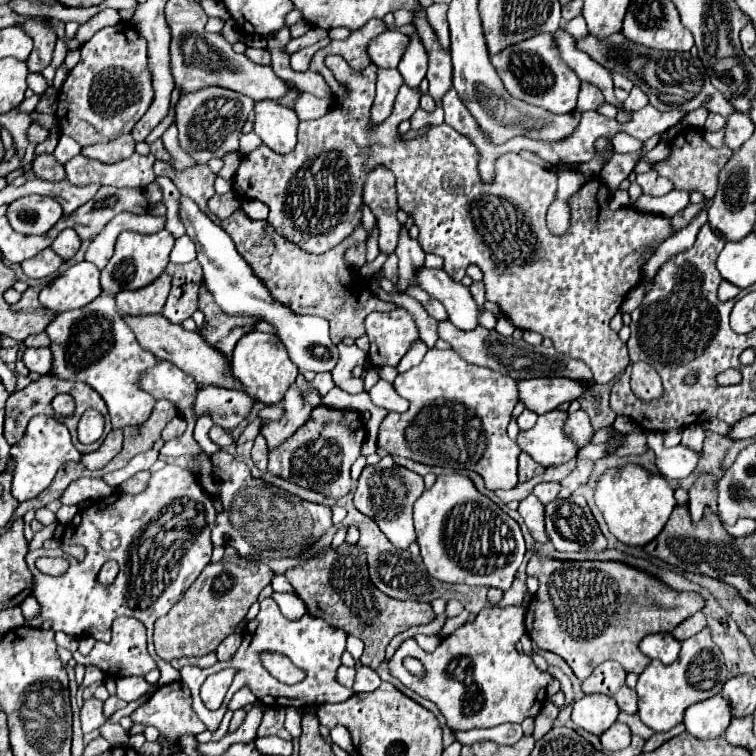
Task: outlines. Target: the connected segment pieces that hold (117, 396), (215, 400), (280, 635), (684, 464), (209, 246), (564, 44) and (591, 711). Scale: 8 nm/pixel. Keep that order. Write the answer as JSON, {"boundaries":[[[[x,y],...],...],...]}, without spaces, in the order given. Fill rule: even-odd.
{"boundaries":[[[[100,294],[88,308],[56,314],[46,334],[52,340],[52,374],[62,380],[80,380],[92,386],[104,398],[114,428],[128,424],[142,426],[148,420],[156,400],[140,388],[140,376],[158,360],[138,344],[124,318],[116,312],[114,296]]],[[[204,386],[198,390],[194,412],[196,416],[210,414],[212,422],[224,430],[234,430],[252,410],[254,400],[244,390],[226,390]]],[[[266,598],[266,600],[260,602],[258,616],[244,630],[242,644],[238,648],[238,652],[228,662],[216,662],[214,666],[206,668],[206,670],[202,670],[198,666],[184,666],[180,670],[180,676],[182,676],[182,682],[192,692],[194,712],[206,724],[208,730],[216,730],[222,716],[224,716],[224,712],[226,712],[228,700],[244,684],[248,684],[250,690],[254,692],[254,696],[262,704],[268,704],[268,706],[302,706],[302,708],[308,708],[308,706],[316,706],[316,704],[322,704],[322,702],[344,702],[348,696],[354,694],[352,688],[346,688],[336,680],[336,670],[340,666],[340,658],[342,658],[344,650],[346,650],[346,632],[340,632],[340,630],[332,628],[330,624],[326,624],[324,620],[314,618],[310,614],[304,614],[300,620],[292,622],[292,620],[282,616],[282,612],[278,610],[278,606],[276,606],[276,602],[272,598]],[[262,650],[280,652],[280,654],[288,656],[298,668],[302,668],[306,672],[306,678],[302,682],[298,682],[298,684],[292,684],[292,686],[278,682],[274,676],[268,674],[268,670],[264,666],[260,666],[258,652],[262,652]],[[222,668],[236,668],[238,674],[234,676],[234,682],[232,682],[232,686],[230,686],[230,690],[226,694],[224,704],[218,710],[208,710],[204,706],[204,702],[200,700],[200,686],[204,684],[206,676],[210,676],[214,672],[220,672]]],[[[660,432],[648,434],[648,446],[656,452],[656,464],[664,478],[686,478],[694,472],[696,464],[702,460],[702,452],[678,444],[674,448],[664,448]]],[[[182,196],[182,210],[180,210],[182,222],[186,226],[186,234],[194,240],[196,252],[198,252],[198,262],[204,270],[204,284],[206,290],[212,294],[214,302],[220,306],[220,310],[226,316],[250,316],[256,320],[264,320],[270,326],[276,328],[276,336],[282,340],[286,346],[290,360],[298,366],[300,372],[312,370],[312,372],[330,372],[336,366],[338,360],[338,350],[336,346],[332,348],[330,332],[328,332],[328,320],[316,318],[316,316],[300,316],[292,312],[288,306],[272,300],[272,294],[268,294],[264,282],[254,276],[254,270],[250,264],[240,256],[236,250],[232,238],[224,234],[224,230],[214,224],[190,198]],[[314,346],[324,346],[324,354],[320,358],[314,358],[312,348]]],[[[558,28],[554,32],[554,38],[558,42],[560,56],[568,64],[568,68],[572,68],[582,82],[596,84],[604,92],[606,102],[610,102],[610,104],[614,104],[622,110],[624,108],[622,102],[618,102],[614,98],[614,84],[612,84],[612,78],[610,78],[608,70],[604,66],[596,64],[596,60],[592,60],[586,52],[580,52],[580,48],[576,48],[576,40],[564,28]]],[[[588,694],[572,708],[572,722],[596,736],[602,736],[618,718],[616,700],[606,694]]]]}

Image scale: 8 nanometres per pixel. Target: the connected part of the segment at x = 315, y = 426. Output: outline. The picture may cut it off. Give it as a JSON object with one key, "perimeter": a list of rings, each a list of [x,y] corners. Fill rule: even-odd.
{"perimeter":[[[316,406],[308,422],[296,430],[282,446],[268,454],[268,472],[302,488],[320,492],[328,498],[342,498],[352,490],[350,468],[362,452],[366,440],[366,424],[356,410],[340,410]]]}

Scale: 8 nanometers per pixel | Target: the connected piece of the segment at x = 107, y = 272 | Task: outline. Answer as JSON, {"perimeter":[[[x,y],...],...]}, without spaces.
{"perimeter":[[[160,230],[148,236],[138,232],[122,232],[116,240],[114,256],[102,270],[102,276],[100,276],[102,292],[118,294],[122,290],[138,290],[152,284],[166,270],[172,246],[174,246],[174,236],[168,230]]]}

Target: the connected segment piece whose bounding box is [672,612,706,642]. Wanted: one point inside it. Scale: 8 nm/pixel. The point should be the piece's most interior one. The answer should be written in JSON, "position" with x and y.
{"position":[696,622]}

